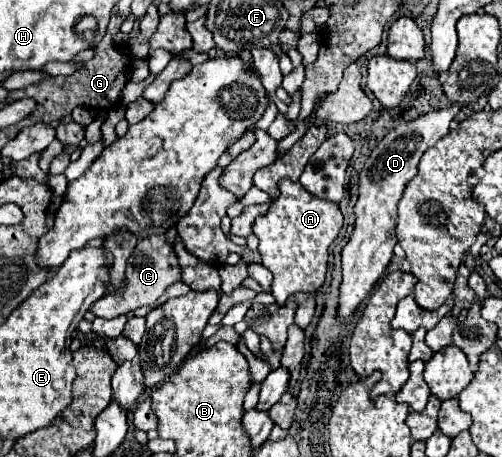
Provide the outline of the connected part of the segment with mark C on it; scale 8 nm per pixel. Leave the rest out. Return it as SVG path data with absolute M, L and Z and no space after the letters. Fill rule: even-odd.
M167 234L141 238L127 260L127 288L123 294L107 294L91 306L91 312L101 318L115 318L121 314L129 314L139 306L155 306L157 300L165 294L165 290L181 280L181 266L179 258L173 252L173 246Z

